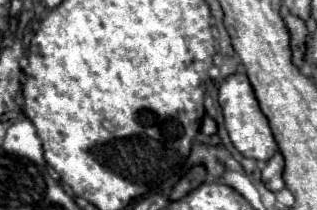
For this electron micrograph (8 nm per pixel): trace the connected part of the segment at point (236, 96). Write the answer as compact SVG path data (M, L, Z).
M233 73L221 83L219 105L223 109L223 119L225 119L227 133L229 133L231 141L233 141L233 145L239 153L243 153L245 157L257 159L257 161L267 161L277 151L277 143L273 139L269 121L263 115L263 111L259 109L259 103L253 95L253 87L251 87L245 73Z

